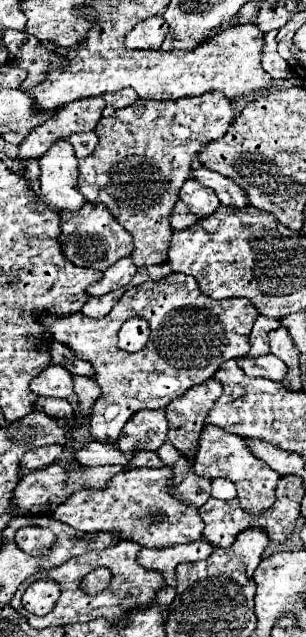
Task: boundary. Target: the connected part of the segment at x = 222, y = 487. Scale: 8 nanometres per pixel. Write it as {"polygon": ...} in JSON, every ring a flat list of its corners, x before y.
{"polygon":[[219,478,219,480,212,482,210,493,212,497,227,500,228,493,237,493,235,485,230,480,223,480,223,478]]}

